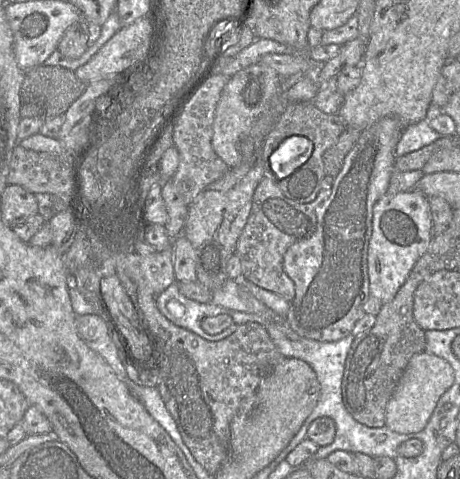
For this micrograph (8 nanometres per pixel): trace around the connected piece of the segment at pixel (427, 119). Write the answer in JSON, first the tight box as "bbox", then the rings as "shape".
{"bbox":[395,104,442,158],"shape":[[[430,104],[422,120],[403,129],[395,149],[396,158],[417,151],[442,136],[430,127],[430,122],[441,112],[442,108]]]}

